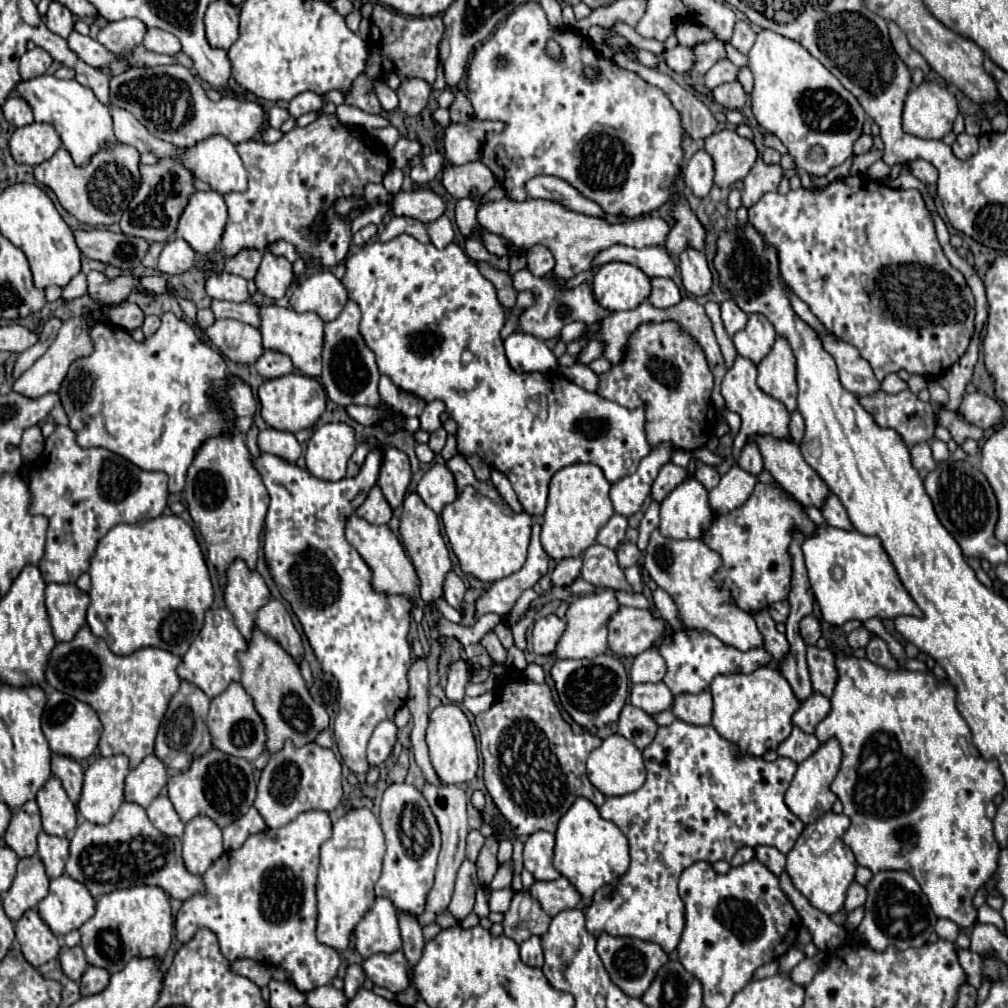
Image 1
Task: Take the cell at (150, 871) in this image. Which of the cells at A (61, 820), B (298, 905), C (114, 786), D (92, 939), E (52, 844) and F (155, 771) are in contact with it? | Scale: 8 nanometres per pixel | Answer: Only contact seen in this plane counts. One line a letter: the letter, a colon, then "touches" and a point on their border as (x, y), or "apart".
A: touches (75, 828)
B: touches (199, 892)
C: touches (108, 821)
D: touches (138, 885)
E: touches (68, 854)
F: touches (136, 803)

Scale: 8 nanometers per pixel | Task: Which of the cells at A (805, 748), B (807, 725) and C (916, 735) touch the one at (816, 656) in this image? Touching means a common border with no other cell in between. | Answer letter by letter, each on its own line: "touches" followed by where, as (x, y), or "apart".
A: apart
B: touches (822, 693)
C: touches (836, 675)

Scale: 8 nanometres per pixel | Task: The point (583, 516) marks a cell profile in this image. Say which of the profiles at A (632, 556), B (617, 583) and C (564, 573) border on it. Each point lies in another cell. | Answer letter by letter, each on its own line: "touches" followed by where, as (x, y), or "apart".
A: apart
B: touches (587, 547)
C: touches (569, 557)

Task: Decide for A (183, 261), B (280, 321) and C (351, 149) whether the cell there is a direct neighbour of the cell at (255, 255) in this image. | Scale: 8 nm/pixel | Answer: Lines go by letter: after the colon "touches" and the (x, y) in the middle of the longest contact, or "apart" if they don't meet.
A: apart
B: apart
C: touches (245, 247)

